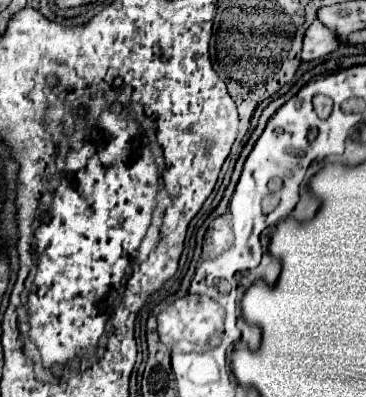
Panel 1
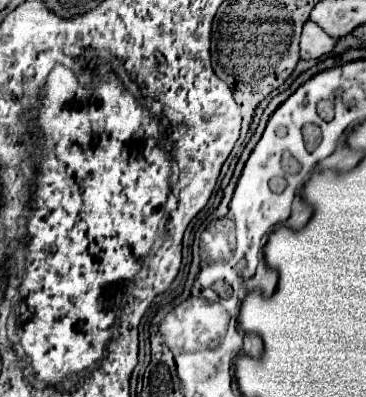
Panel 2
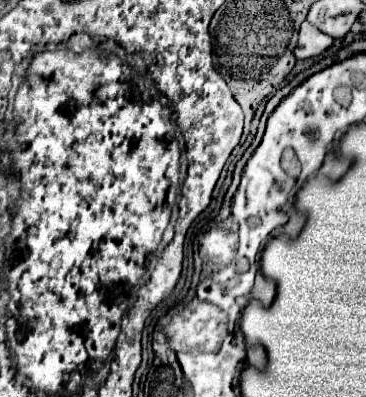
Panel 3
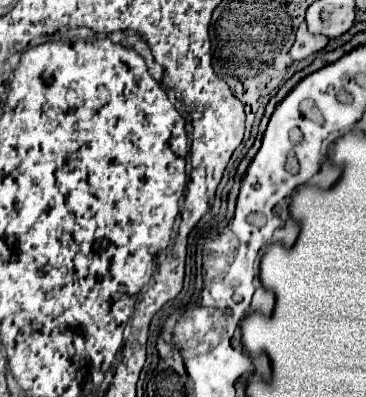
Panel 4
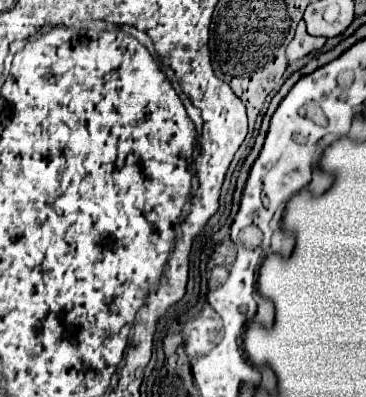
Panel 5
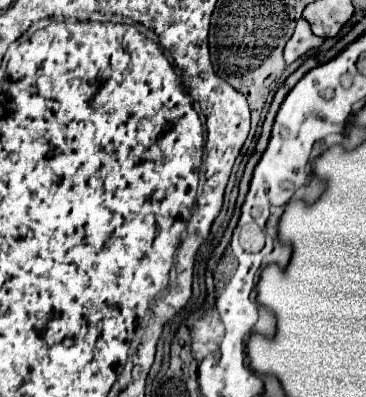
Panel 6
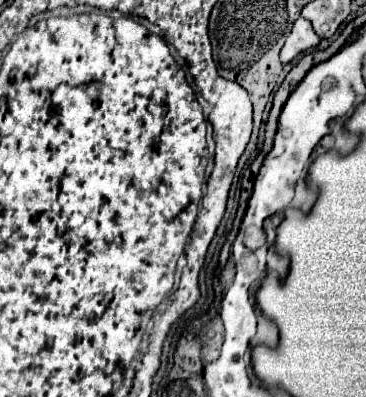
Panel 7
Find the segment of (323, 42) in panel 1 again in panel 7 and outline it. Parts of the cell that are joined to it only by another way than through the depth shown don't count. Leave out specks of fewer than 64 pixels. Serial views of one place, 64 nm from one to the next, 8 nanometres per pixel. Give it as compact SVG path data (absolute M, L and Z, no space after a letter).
M298 18L294 22L294 28L280 52L282 64L292 62L300 52L306 52L310 48L316 48L320 44L320 38L316 36L316 32L312 30L312 24L306 18Z

